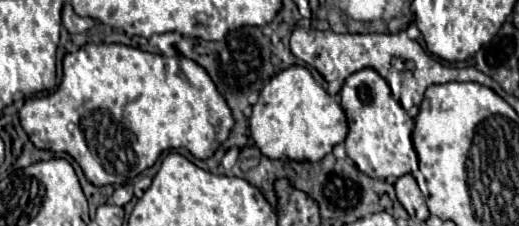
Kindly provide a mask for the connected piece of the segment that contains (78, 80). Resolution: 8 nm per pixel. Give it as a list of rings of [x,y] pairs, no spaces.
[[[85,44],[77,52],[65,54],[63,78],[57,90],[49,96],[27,100],[19,118],[39,150],[69,154],[93,186],[127,184],[171,148],[187,148],[195,158],[207,160],[233,128],[231,110],[205,68],[179,54],[161,56],[123,44]]]

